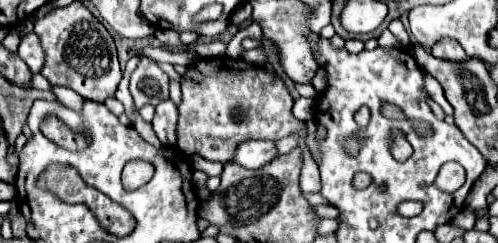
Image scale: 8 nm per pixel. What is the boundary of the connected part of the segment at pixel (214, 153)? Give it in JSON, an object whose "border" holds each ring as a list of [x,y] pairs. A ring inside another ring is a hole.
{"border":[[[216,56],[216,58],[200,58],[192,62],[186,72],[182,74],[182,100],[178,106],[178,148],[192,156],[200,154],[206,160],[214,162],[232,162],[236,148],[246,140],[280,140],[288,134],[300,134],[299,148],[303,152],[302,176],[300,176],[300,189],[305,193],[320,192],[320,172],[312,158],[312,154],[306,146],[306,132],[300,132],[304,126],[298,124],[292,118],[292,96],[288,88],[282,84],[282,78],[278,74],[272,74],[256,64],[250,64],[246,60],[234,60],[230,56]]]}

